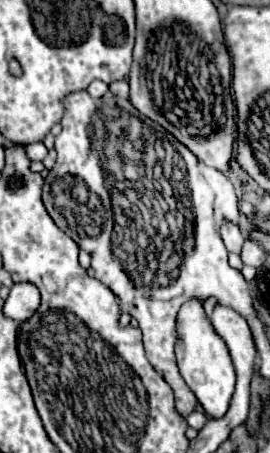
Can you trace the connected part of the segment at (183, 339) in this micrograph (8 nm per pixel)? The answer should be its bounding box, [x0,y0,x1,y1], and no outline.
[176,297,236,417]

